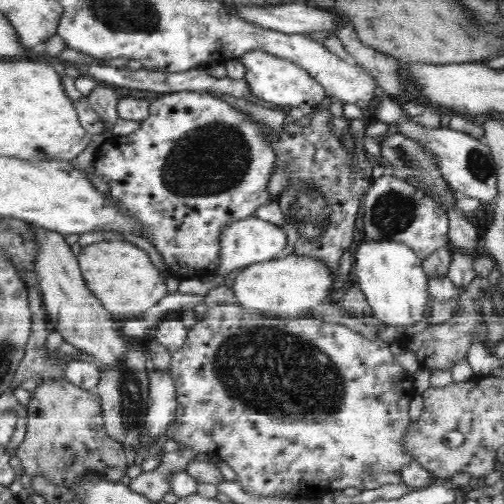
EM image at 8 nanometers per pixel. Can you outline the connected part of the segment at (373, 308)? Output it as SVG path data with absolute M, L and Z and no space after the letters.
M365 239L356 254L355 272L358 276L357 284L366 297L374 321L390 328L410 328L418 324L426 316L426 306L430 303L429 276L422 266L422 261L404 244L396 242L371 242Z

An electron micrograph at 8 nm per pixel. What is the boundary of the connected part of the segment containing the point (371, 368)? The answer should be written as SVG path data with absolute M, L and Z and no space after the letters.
M239 304L209 308L206 318L200 319L189 328L186 342L176 352L171 353L171 368L173 368L174 380L177 380L177 409L175 418L170 421L164 433L168 439L172 438L184 445L184 450L164 454L157 468L142 472L136 478L130 479L126 487L151 501L160 502L168 492L172 492L173 476L186 471L188 465L195 460L195 455L199 453L221 457L222 462L227 463L237 473L237 482L240 486L257 497L268 497L273 493L292 493L310 499L350 486L372 490L385 484L428 482L432 477L431 472L408 453L406 444L403 443L404 435L409 431L412 423L408 410L414 394L413 384L410 382L410 374L402 368L397 357L388 348L389 344L380 337L365 338L360 332L338 322L322 322L313 317L309 319L262 318L256 314L249 314Z

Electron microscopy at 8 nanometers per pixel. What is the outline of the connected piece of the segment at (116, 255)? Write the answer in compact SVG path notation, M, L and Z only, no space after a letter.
M102 240L102 242L90 244L90 246L86 246L86 248L81 250L77 256L77 261L88 288L94 292L114 318L120 321L133 317L143 317L144 312L148 311L168 294L168 286L166 285L164 274L152 264L146 250L142 250L140 246L136 246L132 242Z

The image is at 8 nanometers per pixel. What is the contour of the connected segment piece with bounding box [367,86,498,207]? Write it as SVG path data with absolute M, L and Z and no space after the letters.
M374 86L367 115L372 121L378 120L389 126L396 126L396 133L400 133L406 139L416 141L422 151L432 155L435 162L434 168L437 168L443 180L448 182L452 189L456 189L463 196L480 199L484 206L494 206L498 192L497 163L492 156L490 147L483 138L474 138L466 132L453 130L444 125L438 128L426 128L426 126L412 120L412 117L406 113L404 104L401 104L396 97L379 92L377 86Z

